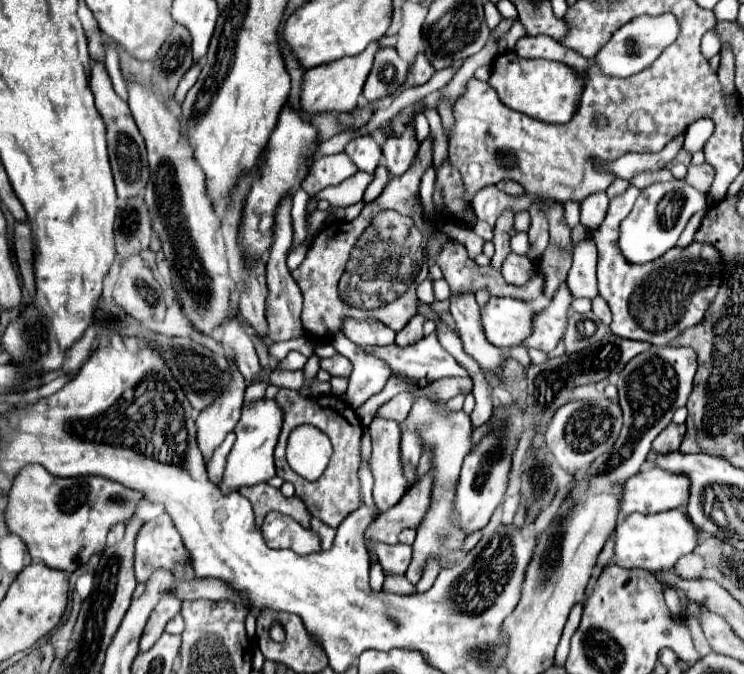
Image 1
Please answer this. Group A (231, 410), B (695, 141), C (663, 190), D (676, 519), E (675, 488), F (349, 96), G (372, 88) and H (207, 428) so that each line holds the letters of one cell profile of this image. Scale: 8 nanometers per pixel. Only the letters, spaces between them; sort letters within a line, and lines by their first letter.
A H
B
C
D
E
F
G

